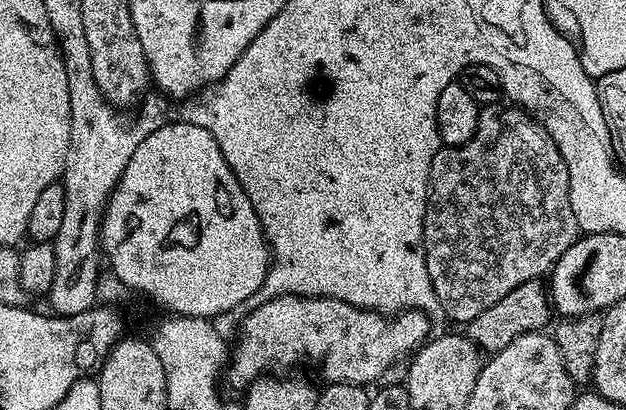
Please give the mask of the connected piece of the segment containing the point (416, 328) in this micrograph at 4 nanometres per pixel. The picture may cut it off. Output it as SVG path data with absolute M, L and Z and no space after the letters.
M277 296L257 306L247 314L243 324L241 321L238 345L235 348L233 345L224 372L225 383L227 380L239 390L249 388L261 376L281 373L278 372L281 368L305 360L318 367L326 384L370 386L397 360L405 361L423 347L431 335L432 320L425 312L407 312L391 318L331 296Z

